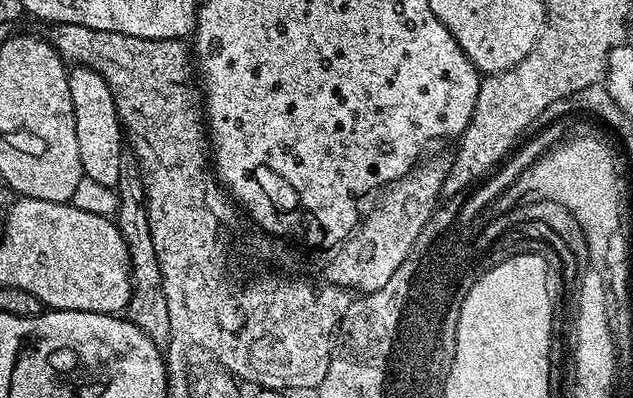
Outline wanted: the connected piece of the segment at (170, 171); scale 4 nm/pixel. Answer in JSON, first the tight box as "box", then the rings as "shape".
{"box":[50,23,212,283],"shape":[[[57,23],[51,28],[50,42],[52,47],[60,58],[72,65],[88,67],[90,70],[97,71],[108,83],[113,93],[114,105],[117,109],[117,117],[123,132],[123,138],[126,140],[126,147],[133,151],[137,161],[140,164],[140,175],[144,181],[144,207],[148,214],[150,237],[153,238],[155,270],[158,272],[158,279],[180,279],[180,275],[176,275],[176,271],[192,271],[192,267],[196,267],[196,283],[200,283],[200,275],[204,275],[204,271],[200,271],[200,267],[208,267],[208,255],[212,255],[212,215],[208,215],[208,211],[204,211],[204,207],[196,207],[196,179],[200,179],[200,175],[196,175],[196,171],[200,171],[200,151],[206,147],[206,131],[202,126],[202,115],[192,104],[192,95],[188,92],[188,63],[190,67],[190,47],[184,39],[147,39],[146,37],[130,37],[126,33],[110,33],[109,31],[99,31],[98,29],[86,29],[86,25],[70,25],[69,23]]]}

